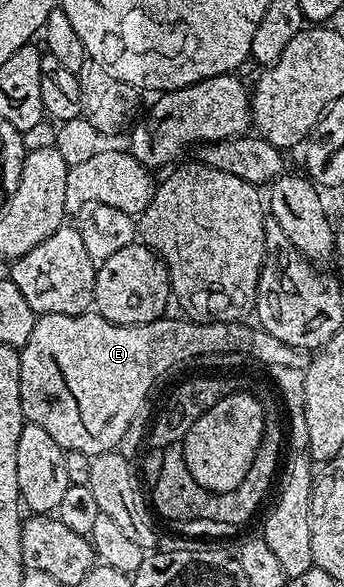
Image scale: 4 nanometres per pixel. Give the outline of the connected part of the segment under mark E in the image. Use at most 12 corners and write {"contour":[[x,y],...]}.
{"contour":[[37,316],[19,350],[27,424],[94,458],[163,373],[307,349],[239,320]]}

